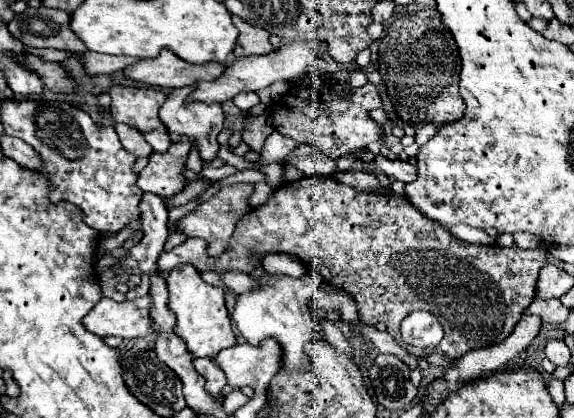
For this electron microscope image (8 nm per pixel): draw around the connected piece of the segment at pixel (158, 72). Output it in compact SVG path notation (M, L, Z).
M162 49L158 57L142 59L136 65L124 69L124 73L130 79L142 81L146 85L168 87L168 89L194 85L202 79L212 81L212 79L220 77L224 71L226 71L226 63L210 61L210 63L202 63L202 65L192 65L192 63L176 57L176 53L170 49Z

